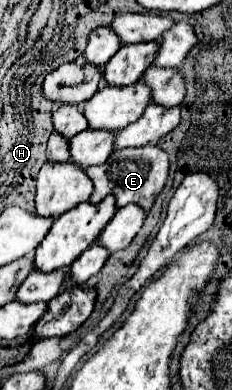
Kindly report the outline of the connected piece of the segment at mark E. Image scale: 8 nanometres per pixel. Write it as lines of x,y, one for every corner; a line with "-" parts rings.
153,144
147,146
139,146
139,148
123,148
123,150
115,150
105,164
101,166
89,166
87,176
93,180
95,184
95,192
91,196
91,202
97,204
101,202
107,194
113,194
117,198
117,206
127,206
129,202
139,202
139,206
143,206
143,210
149,212
149,208
153,206
155,198
161,194
165,182
167,182
167,174
169,174
169,158
167,154

